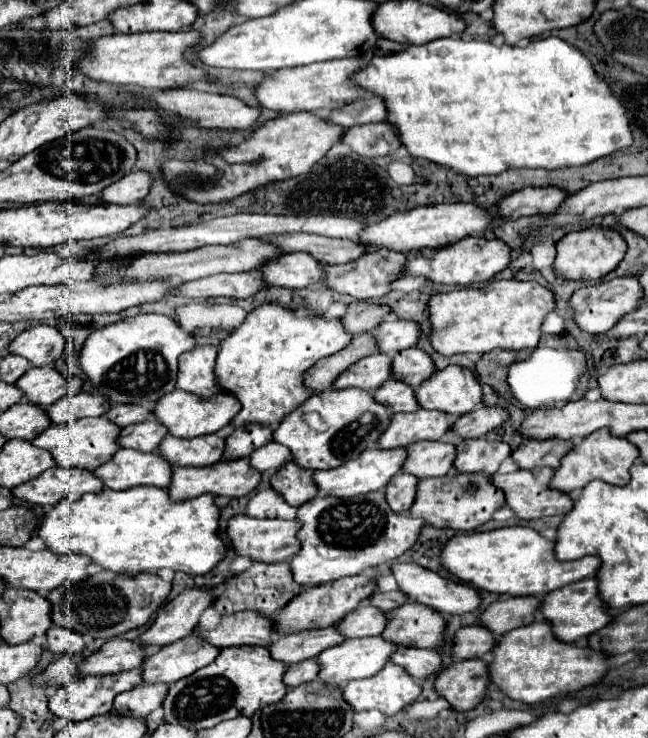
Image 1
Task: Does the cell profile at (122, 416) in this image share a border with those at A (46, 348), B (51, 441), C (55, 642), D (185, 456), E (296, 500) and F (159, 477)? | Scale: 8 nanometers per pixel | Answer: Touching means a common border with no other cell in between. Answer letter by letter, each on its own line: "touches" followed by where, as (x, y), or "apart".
A: apart
B: touches (113, 421)
C: apart
D: apart
E: apart
F: apart

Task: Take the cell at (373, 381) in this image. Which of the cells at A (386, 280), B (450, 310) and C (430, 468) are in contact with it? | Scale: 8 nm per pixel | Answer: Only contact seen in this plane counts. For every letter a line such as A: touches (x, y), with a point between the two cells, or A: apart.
A: apart
B: apart
C: apart

